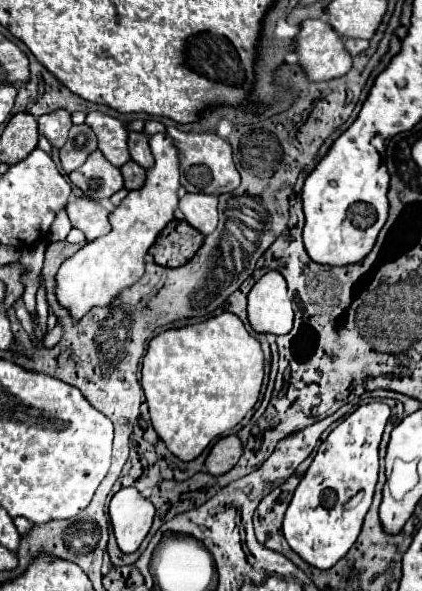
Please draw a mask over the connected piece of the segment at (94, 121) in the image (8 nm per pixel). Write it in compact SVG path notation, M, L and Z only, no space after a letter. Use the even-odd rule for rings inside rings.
M87 113L85 123L97 135L99 151L105 155L109 163L113 163L115 167L121 167L127 161L131 161L129 147L127 147L129 129L119 119L109 117L105 113Z

